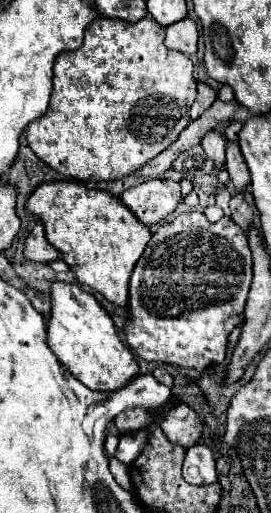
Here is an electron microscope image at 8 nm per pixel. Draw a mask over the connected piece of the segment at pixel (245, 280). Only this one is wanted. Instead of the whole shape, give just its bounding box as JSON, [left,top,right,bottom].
[127,211,253,373]

